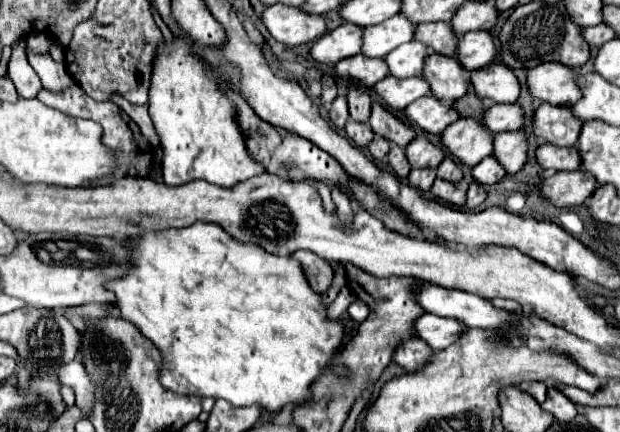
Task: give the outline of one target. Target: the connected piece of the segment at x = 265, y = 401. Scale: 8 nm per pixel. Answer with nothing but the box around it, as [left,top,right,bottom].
[107,223,347,413]

